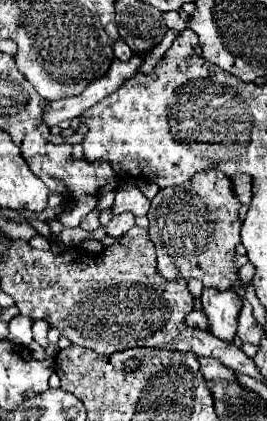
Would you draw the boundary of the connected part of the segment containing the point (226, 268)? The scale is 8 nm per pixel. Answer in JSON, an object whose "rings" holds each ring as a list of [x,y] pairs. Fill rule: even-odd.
{"rings":[[[219,170],[197,172],[181,186],[163,188],[149,208],[149,238],[157,248],[157,270],[165,280],[197,278],[205,288],[227,290],[237,280],[233,262],[235,248],[241,244],[241,204],[233,198],[229,176]]]}

